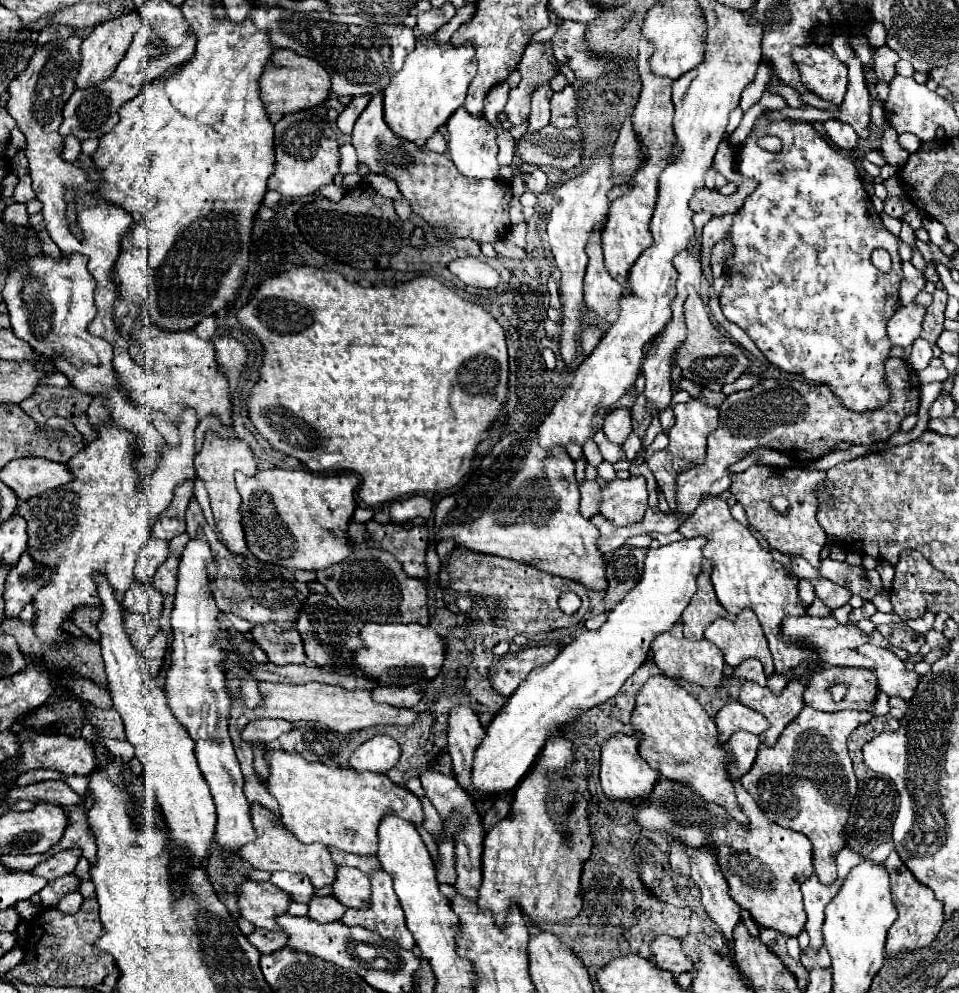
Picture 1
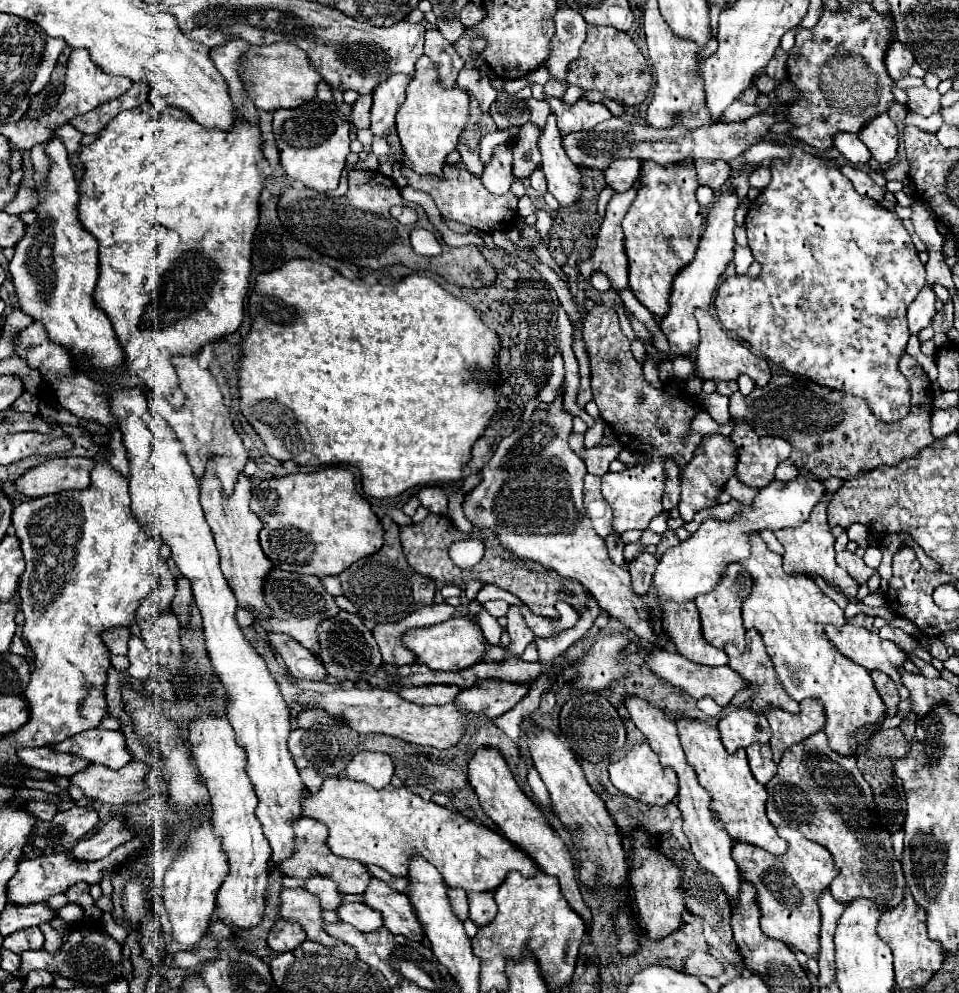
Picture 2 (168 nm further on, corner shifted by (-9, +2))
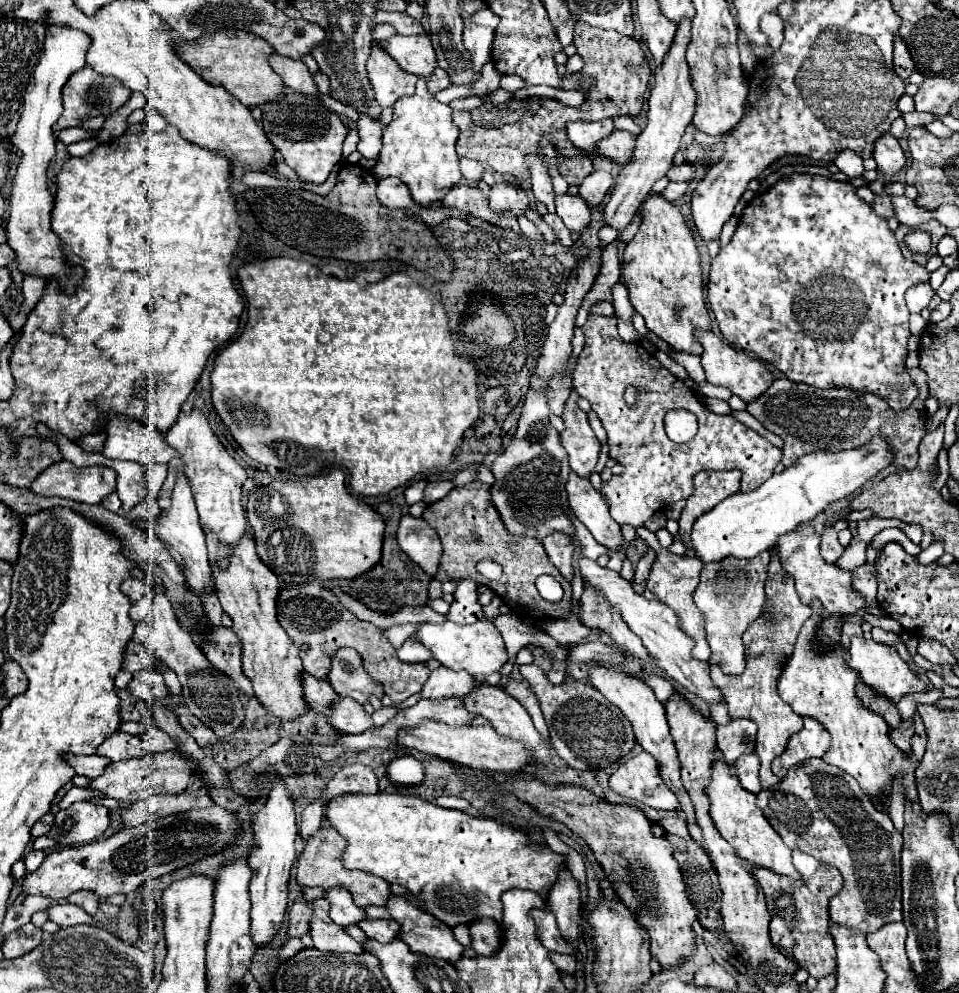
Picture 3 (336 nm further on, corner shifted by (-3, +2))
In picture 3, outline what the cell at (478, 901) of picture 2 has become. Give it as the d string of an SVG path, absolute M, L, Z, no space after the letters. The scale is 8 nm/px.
M485 919L485 921L471 925L469 929L471 929L471 937L473 937L473 949L479 955L491 957L493 953L499 951L501 941L503 941L503 931L499 929L499 925Z

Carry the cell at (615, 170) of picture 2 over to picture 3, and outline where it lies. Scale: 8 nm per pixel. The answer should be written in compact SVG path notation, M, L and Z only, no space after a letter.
M593 171L591 175L585 177L583 185L579 187L579 197L591 207L601 205L603 199L607 197L607 193L611 191L613 183L615 183L615 179L607 171Z

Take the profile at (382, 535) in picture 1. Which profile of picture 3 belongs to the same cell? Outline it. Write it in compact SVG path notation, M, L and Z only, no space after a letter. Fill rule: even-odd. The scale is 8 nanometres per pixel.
M473 481L469 485L455 487L447 497L443 497L441 501L427 507L423 519L439 533L441 543L443 543L443 557L441 557L439 569L445 571L455 581L459 581L463 577L473 577L477 583L487 585L519 617L525 617L525 619L565 617L565 613L569 613L569 607L571 607L571 583L561 577L559 569L549 561L543 545L537 539L527 537L527 535L511 535L505 529L493 501L491 501L489 489L491 489L489 485ZM473 535L479 535L479 541L475 541ZM483 559L493 559L503 567L503 575L499 581L489 581L489 579L481 577L481 573L475 569L475 565ZM539 575L559 577L559 583L565 591L565 597L559 603L545 601L539 595L539 591L535 587L535 579Z

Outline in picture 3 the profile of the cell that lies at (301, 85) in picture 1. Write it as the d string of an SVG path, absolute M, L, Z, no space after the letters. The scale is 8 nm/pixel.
M221 29L217 33L207 33L197 41L175 41L175 53L181 61L191 65L191 69L201 75L209 85L223 87L227 93L237 97L245 107L263 105L267 101L279 99L283 93L281 77L269 67L271 45L261 37L241 29Z

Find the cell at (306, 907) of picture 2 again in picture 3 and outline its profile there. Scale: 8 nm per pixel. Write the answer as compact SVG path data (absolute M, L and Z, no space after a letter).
M317 899L313 901L315 913L311 919L311 937L313 937L313 947L319 951L327 953L363 953L363 947L347 935L347 931L341 925L335 925L329 917L329 901L327 899Z

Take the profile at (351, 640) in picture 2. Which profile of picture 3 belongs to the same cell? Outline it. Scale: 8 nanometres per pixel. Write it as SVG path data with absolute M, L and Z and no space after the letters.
M357 653L353 655L335 655L333 667L329 673L329 683L339 697L351 697L357 703L369 703L369 697L375 695L383 699L383 685L379 685L371 675L365 673L363 661Z

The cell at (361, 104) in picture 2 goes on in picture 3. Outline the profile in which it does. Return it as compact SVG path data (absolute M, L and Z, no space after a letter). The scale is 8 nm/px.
M361 115L357 129L359 129L359 135L361 135L357 151L363 157L377 157L379 151L381 151L381 123L371 121L369 117Z

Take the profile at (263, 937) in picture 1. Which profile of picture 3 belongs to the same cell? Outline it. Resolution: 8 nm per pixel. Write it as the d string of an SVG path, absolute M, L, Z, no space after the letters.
M295 901L289 911L289 937L303 937L309 931L313 905L309 901Z

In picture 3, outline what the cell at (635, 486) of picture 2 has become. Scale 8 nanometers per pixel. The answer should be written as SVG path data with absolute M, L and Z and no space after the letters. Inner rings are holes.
M589 315L583 325L583 335L585 347L571 377L575 391L591 403L591 409L599 415L607 431L609 459L623 465L623 473L603 483L603 493L611 503L611 517L619 525L641 527L653 513L691 497L695 491L693 477L699 471L739 469L743 473L743 493L755 491L773 475L781 461L781 451L731 415L725 417L709 411L683 381L669 373L657 357L641 345L641 341L625 343L617 333L617 317ZM627 387L637 387L639 391L635 407L629 407L623 399ZM671 409L687 409L697 415L699 431L695 439L675 443L667 437L663 417Z

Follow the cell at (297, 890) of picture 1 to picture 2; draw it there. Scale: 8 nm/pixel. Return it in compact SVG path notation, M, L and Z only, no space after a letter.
M309 877L305 881L305 889L321 899L323 909L337 909L337 905L341 905L337 885L333 885L333 881L325 877Z

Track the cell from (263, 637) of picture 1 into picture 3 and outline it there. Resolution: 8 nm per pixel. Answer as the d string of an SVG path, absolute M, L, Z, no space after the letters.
M305 675L305 679L303 679L303 689L305 689L305 701L311 707L329 709L337 701L337 697L339 697L331 689L331 685L327 681L319 681L319 679L309 677L309 675Z

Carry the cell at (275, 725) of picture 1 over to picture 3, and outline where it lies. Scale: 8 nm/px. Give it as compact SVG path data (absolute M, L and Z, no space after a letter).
M339 699L331 707L329 721L343 735L347 735L347 733L363 733L365 729L375 727L371 715L363 709L363 705L359 705L357 701L351 701L351 699Z

